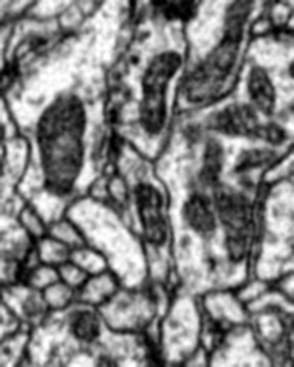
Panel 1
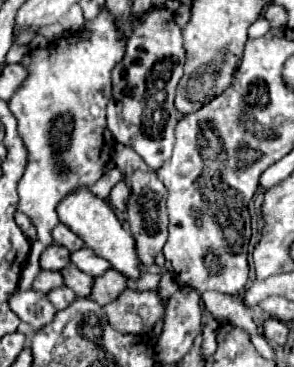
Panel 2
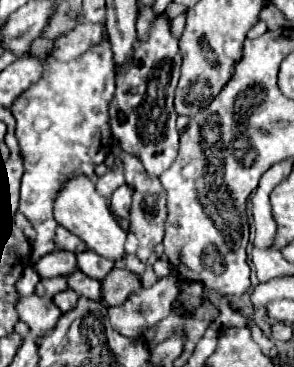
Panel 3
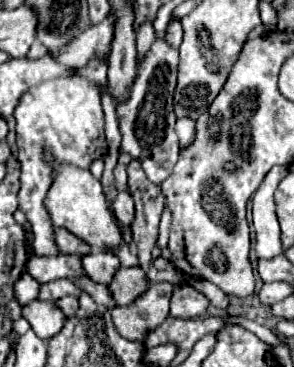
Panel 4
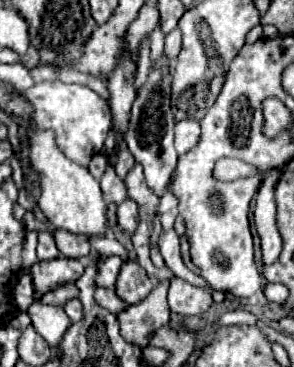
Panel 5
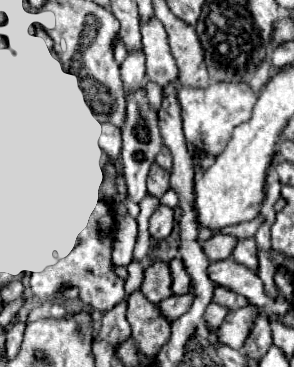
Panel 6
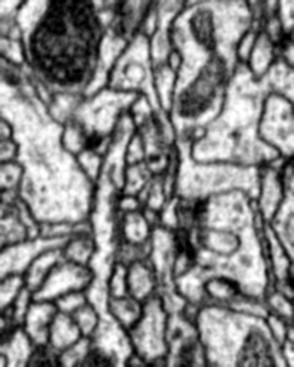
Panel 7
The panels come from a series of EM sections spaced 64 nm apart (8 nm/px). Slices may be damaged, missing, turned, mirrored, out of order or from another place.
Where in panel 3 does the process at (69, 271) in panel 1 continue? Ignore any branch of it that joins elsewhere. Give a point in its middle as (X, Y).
(83, 285)

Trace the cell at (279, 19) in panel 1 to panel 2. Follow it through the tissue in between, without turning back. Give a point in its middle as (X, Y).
(275, 15)

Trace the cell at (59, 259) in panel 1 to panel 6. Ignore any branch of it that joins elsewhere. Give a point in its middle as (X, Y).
(227, 275)

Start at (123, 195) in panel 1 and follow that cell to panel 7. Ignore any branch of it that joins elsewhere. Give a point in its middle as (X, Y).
(137, 230)

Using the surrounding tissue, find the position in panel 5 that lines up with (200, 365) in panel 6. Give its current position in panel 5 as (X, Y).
(93, 365)

